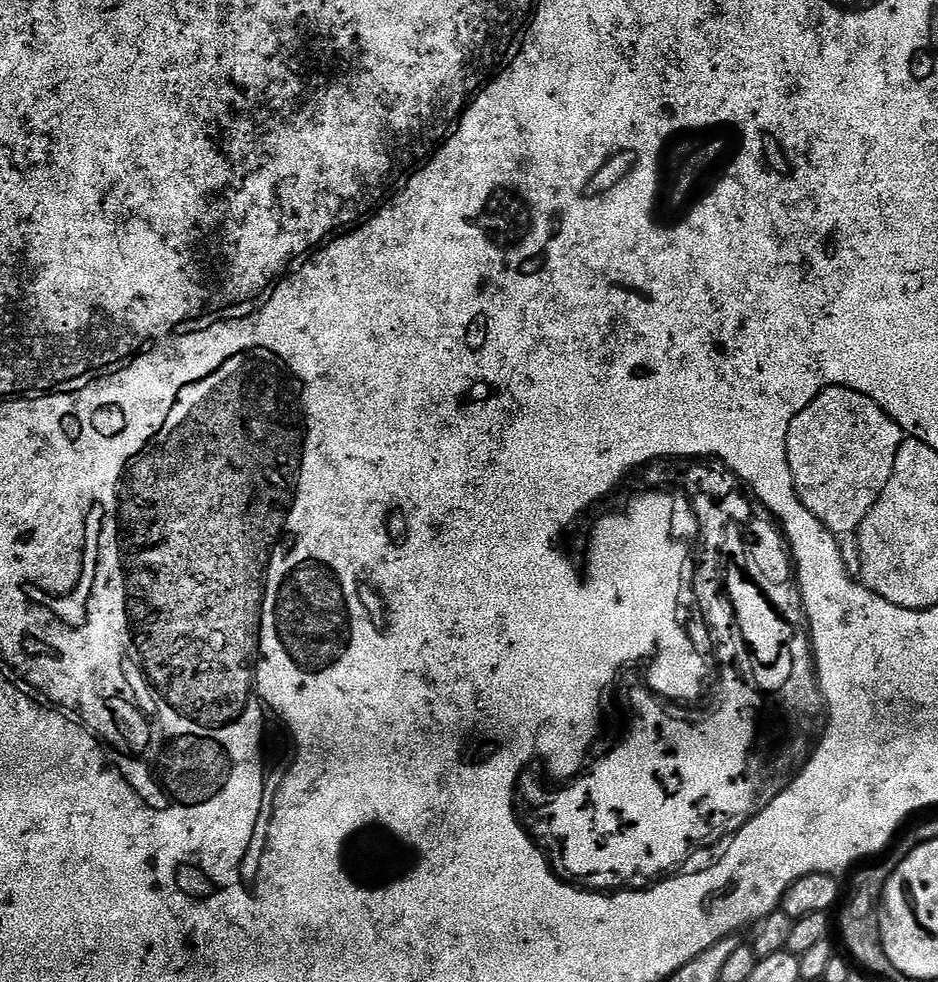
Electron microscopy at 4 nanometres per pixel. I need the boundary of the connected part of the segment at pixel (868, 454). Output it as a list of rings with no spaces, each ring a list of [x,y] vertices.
[[[828,388],[825,392],[820,392],[818,398],[814,398],[814,402],[810,402],[810,406],[806,406],[806,410],[802,410],[800,419],[790,422],[790,430],[786,438],[788,465],[792,471],[794,486],[796,487],[798,498],[802,502],[802,506],[806,506],[806,510],[810,510],[810,514],[814,514],[814,518],[818,518],[818,522],[822,522],[822,526],[829,528],[833,536],[844,538],[847,532],[849,532],[849,534],[855,533],[857,529],[859,529],[862,521],[866,518],[866,514],[870,514],[874,502],[878,502],[882,490],[886,490],[886,482],[890,482],[890,474],[894,470],[894,458],[898,458],[898,450],[902,446],[902,442],[905,438],[904,431],[901,430],[874,401],[870,398],[866,398],[866,394],[855,392],[849,388]]]

